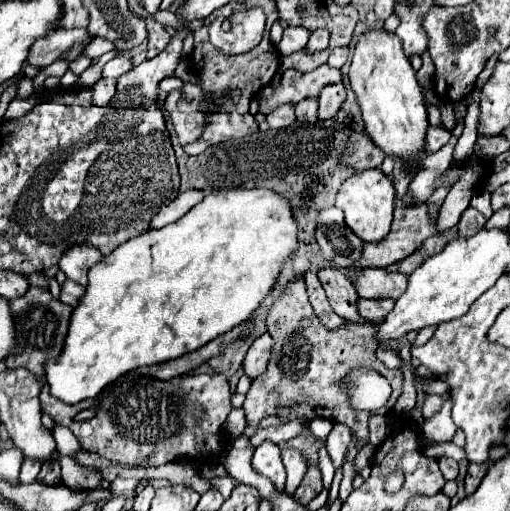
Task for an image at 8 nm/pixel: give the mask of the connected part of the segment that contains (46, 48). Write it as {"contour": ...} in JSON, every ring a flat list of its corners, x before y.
{"contour":[[59,28,57,32,53,32,51,36,45,36,43,40,37,40,31,46,31,56,27,58,29,64,33,66,49,66,55,60,61,60,63,54,67,54,75,44,81,42,89,42,93,36,89,34,87,28]]}

